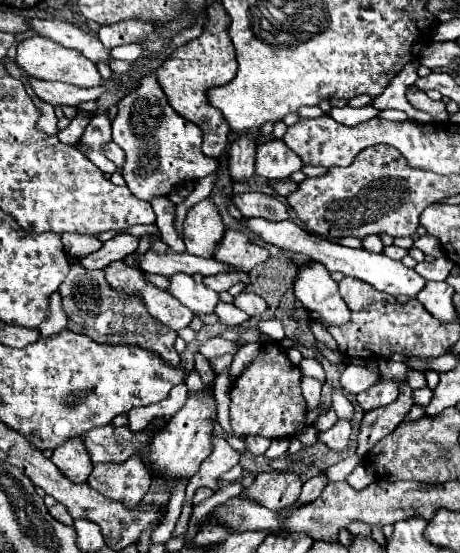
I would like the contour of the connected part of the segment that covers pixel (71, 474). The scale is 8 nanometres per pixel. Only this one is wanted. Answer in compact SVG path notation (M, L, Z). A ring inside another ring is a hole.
M74 436L72 440L66 440L58 448L54 448L52 462L62 470L64 476L68 476L72 482L86 482L86 478L92 472L92 460L86 450L86 444L82 438Z

